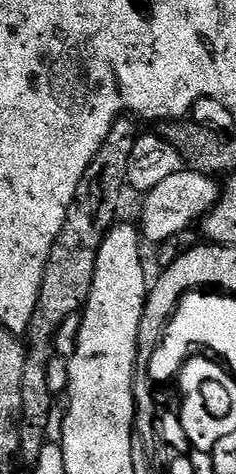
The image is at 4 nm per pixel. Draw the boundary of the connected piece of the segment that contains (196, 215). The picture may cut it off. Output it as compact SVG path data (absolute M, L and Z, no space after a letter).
M187 167L178 171L178 175L169 175L143 198L144 206L140 209L140 221L138 220L143 240L159 243L170 239L170 235L178 235L178 231L193 228L204 214L219 203L220 191L217 178L207 177Z

